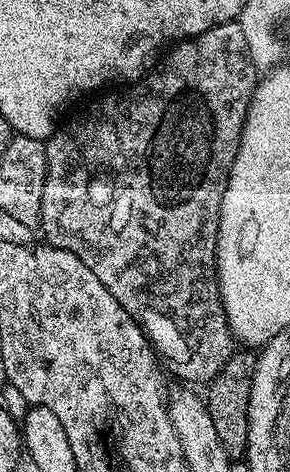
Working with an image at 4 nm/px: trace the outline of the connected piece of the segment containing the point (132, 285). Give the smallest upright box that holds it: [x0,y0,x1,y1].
[40,20,259,381]

